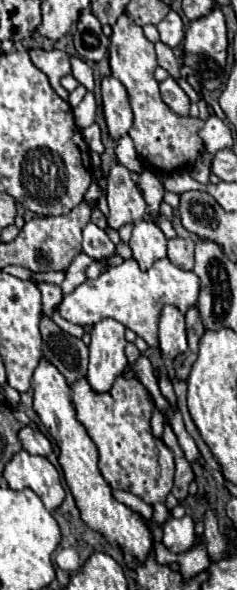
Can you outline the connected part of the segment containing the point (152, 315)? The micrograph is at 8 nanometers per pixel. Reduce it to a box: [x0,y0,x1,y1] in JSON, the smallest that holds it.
[60,259,200,349]

